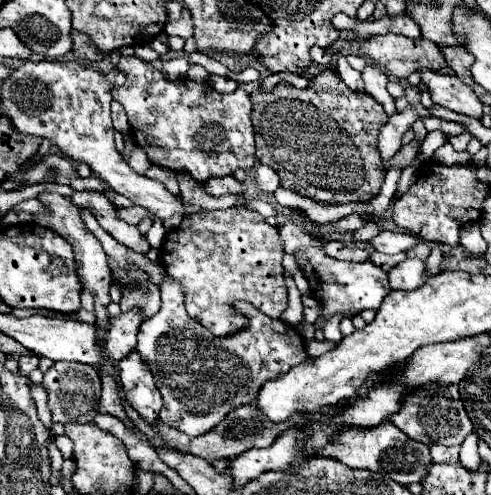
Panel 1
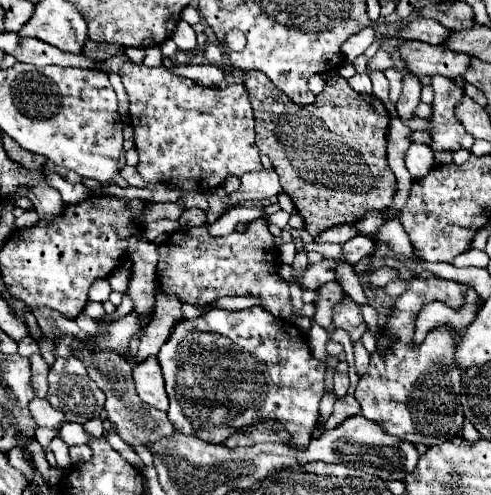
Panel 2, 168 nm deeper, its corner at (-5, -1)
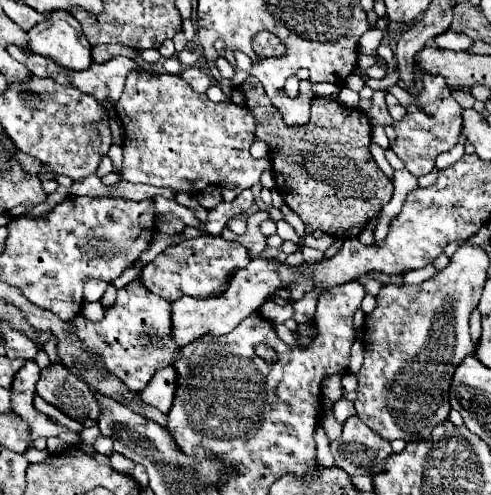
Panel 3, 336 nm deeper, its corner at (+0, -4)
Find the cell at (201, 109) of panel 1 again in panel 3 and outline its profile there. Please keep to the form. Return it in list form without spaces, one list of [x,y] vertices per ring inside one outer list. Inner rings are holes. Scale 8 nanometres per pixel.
[[[132,73],[114,107],[124,127],[124,181],[172,187],[178,193],[198,193],[208,185],[222,185],[240,195],[244,189],[258,183],[264,171],[272,169],[268,159],[254,159],[250,155],[250,145],[254,141],[252,113],[234,103],[214,103],[206,95],[198,95],[180,75]]]

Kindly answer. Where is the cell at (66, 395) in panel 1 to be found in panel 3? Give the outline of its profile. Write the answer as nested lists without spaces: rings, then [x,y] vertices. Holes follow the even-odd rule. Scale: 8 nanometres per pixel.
[[[52,363],[40,373],[36,393],[76,421],[84,423],[86,419],[98,417],[98,405],[88,385],[66,371],[62,365]]]

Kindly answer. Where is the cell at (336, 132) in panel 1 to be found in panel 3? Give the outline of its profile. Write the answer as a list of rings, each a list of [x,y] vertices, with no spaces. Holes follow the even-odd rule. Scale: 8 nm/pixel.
[[[248,77],[240,85],[246,107],[252,111],[256,119],[256,139],[268,143],[272,151],[272,171],[276,179],[276,191],[284,197],[286,205],[304,221],[306,233],[312,235],[316,229],[334,235],[334,237],[358,237],[360,231],[374,219],[380,209],[392,199],[394,185],[392,181],[378,169],[370,155],[370,133],[372,125],[368,117],[360,109],[346,109],[334,97],[314,97],[312,99],[312,115],[310,123],[304,127],[288,127],[284,125],[280,111],[268,101],[264,87],[254,77]]]

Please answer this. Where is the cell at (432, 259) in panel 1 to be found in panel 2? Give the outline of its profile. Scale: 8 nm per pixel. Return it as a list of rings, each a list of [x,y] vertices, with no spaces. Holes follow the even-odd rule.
[[[407,280],[389,282],[389,284],[385,286],[385,294],[387,294],[387,296],[391,296],[391,298],[397,298],[397,296],[401,296],[405,290],[407,290]]]

